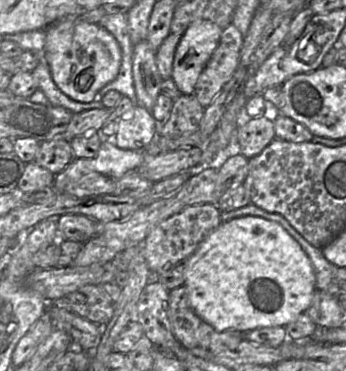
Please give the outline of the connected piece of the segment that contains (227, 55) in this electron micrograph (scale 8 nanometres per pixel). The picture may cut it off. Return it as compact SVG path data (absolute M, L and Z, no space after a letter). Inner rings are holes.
M233 24L223 29L220 43L201 73L195 87L195 97L208 107L233 77L240 62L244 36Z

